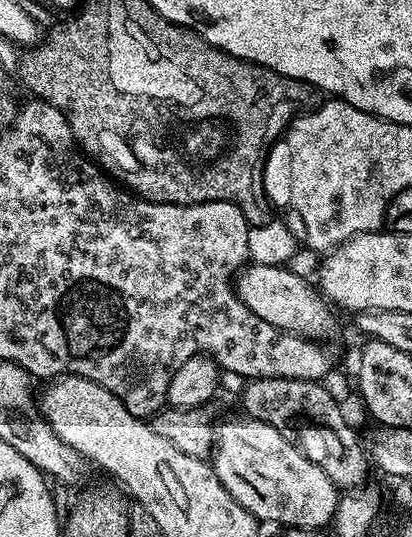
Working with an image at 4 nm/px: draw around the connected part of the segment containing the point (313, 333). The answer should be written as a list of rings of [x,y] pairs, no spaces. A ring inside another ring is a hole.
[[[251,263],[242,269],[236,277],[236,291],[238,296],[248,307],[254,311],[264,322],[276,326],[281,332],[291,332],[293,336],[301,336],[308,340],[326,342],[329,336],[338,332],[338,320],[325,296],[309,279],[294,274],[288,266],[264,266]]]

